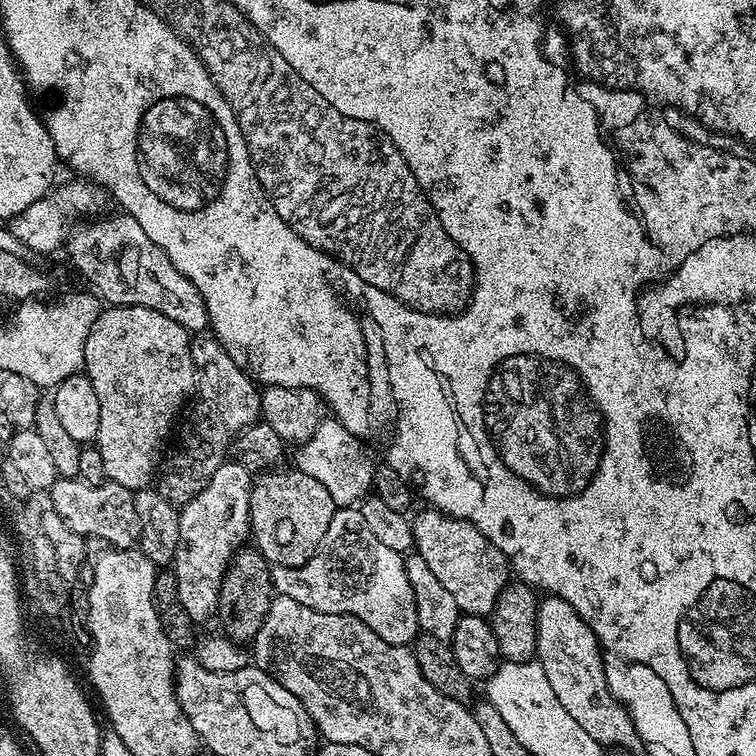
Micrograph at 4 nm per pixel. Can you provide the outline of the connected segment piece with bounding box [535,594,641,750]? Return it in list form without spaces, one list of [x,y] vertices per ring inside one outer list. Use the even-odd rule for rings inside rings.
[[[551,594],[539,601],[536,610],[536,655],[535,659],[546,670],[546,678],[562,702],[562,707],[590,738],[594,738],[605,749],[641,747],[638,734],[632,725],[627,708],[617,702],[606,686],[604,656],[600,641],[586,626],[586,622],[562,598]]]

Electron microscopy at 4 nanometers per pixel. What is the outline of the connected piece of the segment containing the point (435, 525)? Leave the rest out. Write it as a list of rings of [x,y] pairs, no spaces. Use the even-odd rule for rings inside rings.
[[[427,511],[418,513],[411,521],[415,555],[421,556],[426,566],[430,566],[430,571],[437,576],[438,582],[446,586],[446,590],[454,597],[454,602],[458,602],[463,615],[491,617],[494,602],[498,602],[498,594],[502,594],[510,579],[508,558],[502,554],[502,550],[498,550],[498,546],[494,546],[494,542],[490,542],[490,538],[486,538],[486,534],[479,532],[470,522],[447,516],[445,512]]]

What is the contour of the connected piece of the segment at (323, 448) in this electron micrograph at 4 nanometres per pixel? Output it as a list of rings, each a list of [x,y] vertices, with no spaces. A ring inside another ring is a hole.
[[[335,418],[321,419],[318,430],[304,444],[295,449],[295,468],[302,474],[310,474],[317,482],[326,486],[330,498],[338,506],[356,506],[372,492],[372,473],[374,460],[368,457],[369,449],[342,422]]]

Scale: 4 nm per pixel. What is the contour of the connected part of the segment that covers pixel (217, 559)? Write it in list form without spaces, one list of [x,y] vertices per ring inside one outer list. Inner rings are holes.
[[[226,462],[206,482],[206,490],[180,508],[174,571],[178,578],[178,598],[182,598],[182,608],[193,622],[212,620],[217,615],[223,575],[232,556],[249,543],[253,479],[253,473],[239,462]]]

